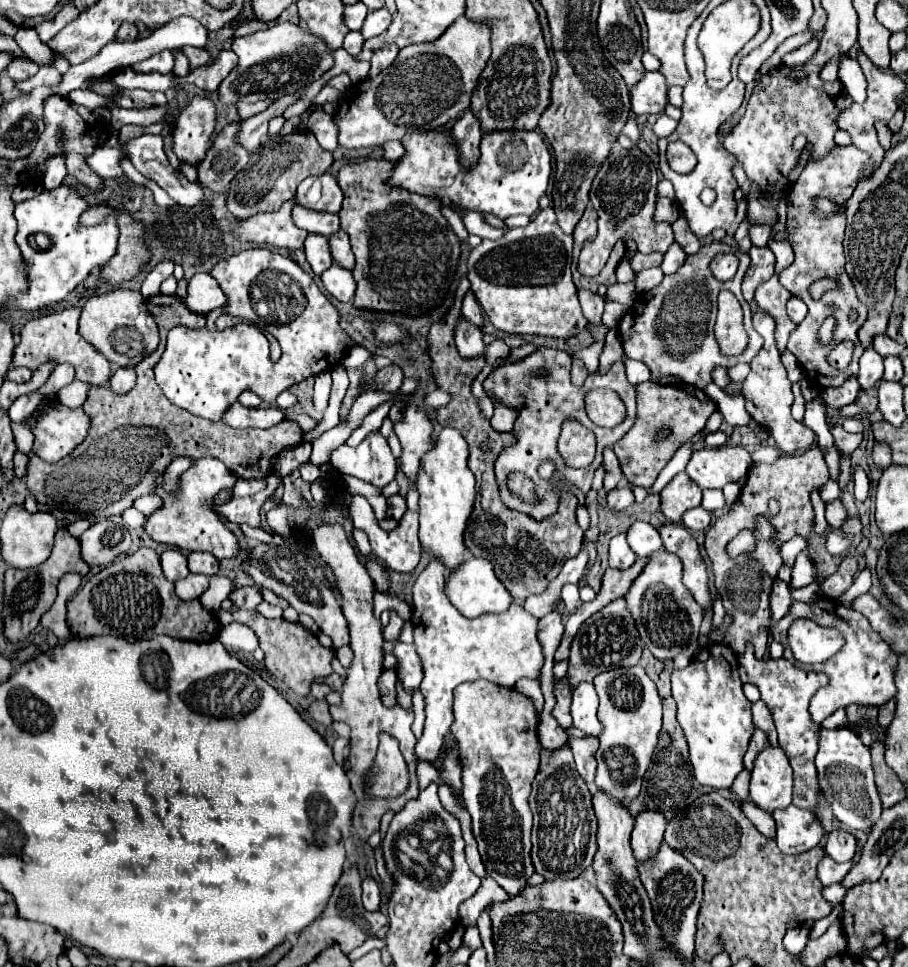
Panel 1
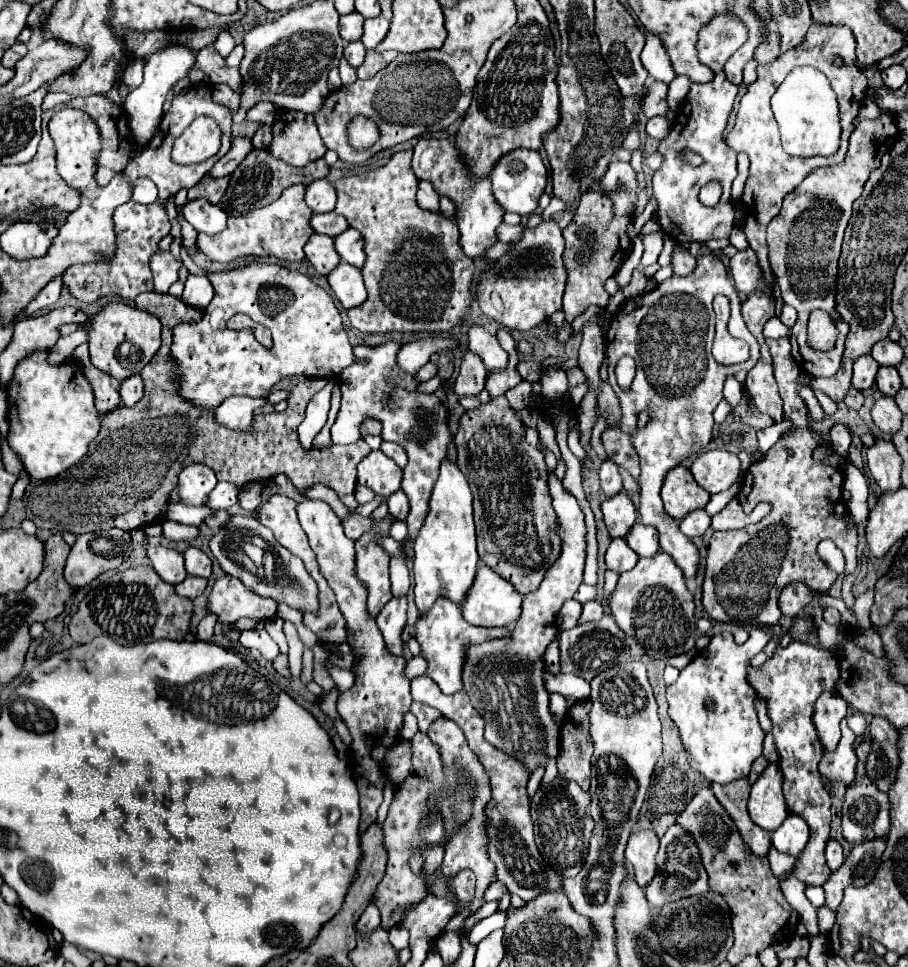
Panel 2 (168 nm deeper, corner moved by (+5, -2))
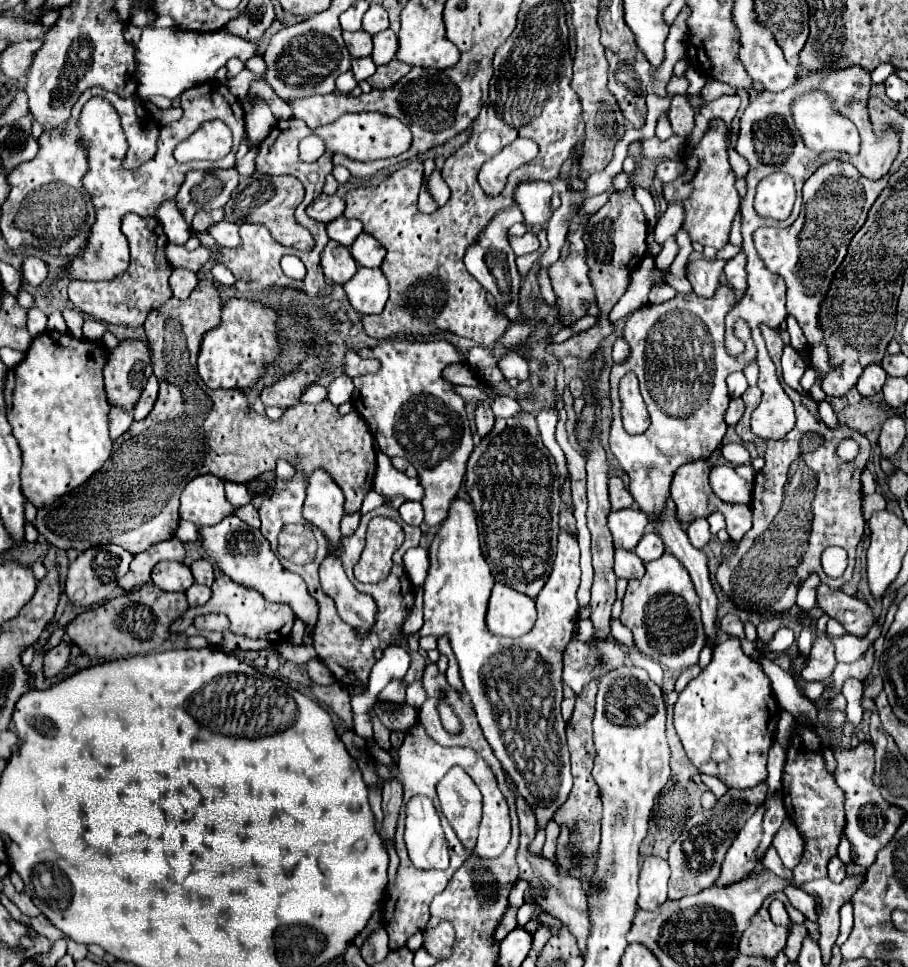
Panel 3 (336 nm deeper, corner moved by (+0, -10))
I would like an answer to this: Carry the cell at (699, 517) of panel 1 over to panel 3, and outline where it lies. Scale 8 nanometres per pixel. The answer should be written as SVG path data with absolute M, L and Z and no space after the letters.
M697 518L689 524L687 528L687 536L691 540L691 544L695 548L703 548L709 540L711 540L711 530L709 530L709 522L705 518Z

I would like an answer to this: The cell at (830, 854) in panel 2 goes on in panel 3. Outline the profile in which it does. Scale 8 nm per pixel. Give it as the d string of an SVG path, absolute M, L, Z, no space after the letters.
M839 856L829 862L829 878L833 882L841 882L845 878L845 864L839 860Z

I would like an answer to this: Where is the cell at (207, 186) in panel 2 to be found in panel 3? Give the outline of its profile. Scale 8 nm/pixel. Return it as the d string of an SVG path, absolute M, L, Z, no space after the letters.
M217 208L217 210L199 210L193 216L193 230L195 232L205 232L207 224L215 224L219 220L223 220L223 210L221 208Z

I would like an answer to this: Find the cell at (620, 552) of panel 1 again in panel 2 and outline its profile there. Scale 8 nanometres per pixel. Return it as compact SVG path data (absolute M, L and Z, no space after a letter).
M612 538L608 552L606 552L608 570L622 574L622 572L632 570L636 566L636 562L638 562L638 554L628 548L626 540L624 538Z

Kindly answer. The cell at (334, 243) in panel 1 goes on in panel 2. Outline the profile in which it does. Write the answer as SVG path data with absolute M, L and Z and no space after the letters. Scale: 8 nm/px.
M348 228L346 232L342 232L340 236L334 238L336 240L336 250L340 254L340 258L352 266L362 268L364 260L366 260L366 252L364 252L364 240L362 234L354 228Z

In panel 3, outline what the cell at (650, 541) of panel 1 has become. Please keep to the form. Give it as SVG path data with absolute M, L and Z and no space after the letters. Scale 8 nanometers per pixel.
M647 532L647 534L641 538L641 542L637 544L635 554L637 554L643 562L651 562L651 560L657 560L657 558L663 556L663 552L665 552L663 548L665 548L665 544L663 544L661 536L655 534L655 532Z

